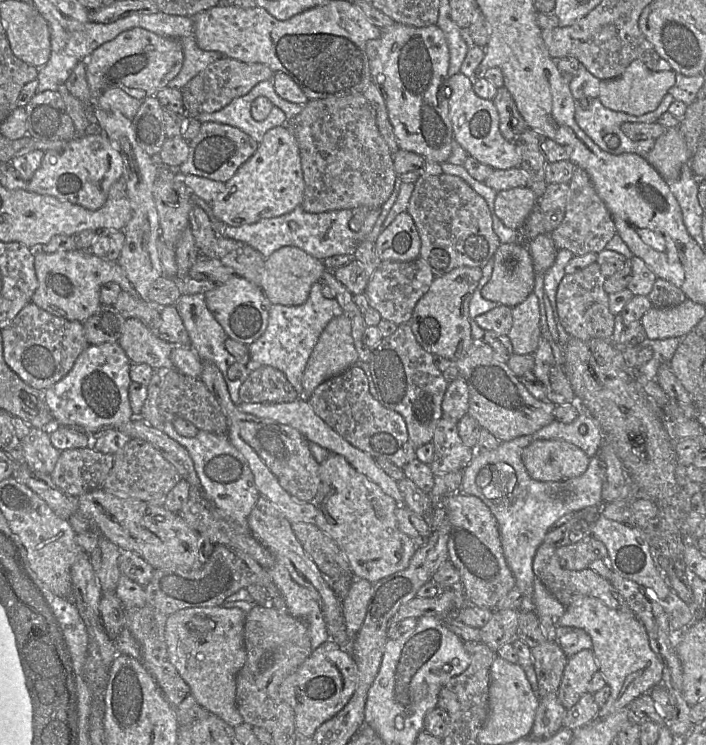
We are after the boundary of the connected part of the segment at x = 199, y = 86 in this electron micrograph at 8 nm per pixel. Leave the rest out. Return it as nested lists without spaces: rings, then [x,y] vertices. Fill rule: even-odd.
[[[221,57],[198,73],[185,87],[198,103],[198,113],[208,114],[219,111],[234,99],[246,95],[258,83],[272,80],[274,74],[275,72],[264,64],[250,64],[228,57]]]

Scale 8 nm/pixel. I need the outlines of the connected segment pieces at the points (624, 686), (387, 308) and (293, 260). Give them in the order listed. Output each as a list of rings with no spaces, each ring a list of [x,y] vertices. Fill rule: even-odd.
[[[586,597],[567,606],[556,625],[581,628],[591,637],[599,672],[611,690],[607,702],[599,709],[598,718],[628,707],[634,699],[662,683],[663,663],[651,649],[647,632],[635,615],[611,609],[597,598]]]
[[[420,258],[408,262],[381,261],[365,289],[370,308],[377,310],[382,319],[396,325],[407,324],[417,302],[428,291],[435,276]]]
[[[286,246],[275,251],[265,260],[260,288],[270,305],[298,306],[305,303],[311,287],[323,276],[326,268],[322,260],[312,257],[304,250]]]

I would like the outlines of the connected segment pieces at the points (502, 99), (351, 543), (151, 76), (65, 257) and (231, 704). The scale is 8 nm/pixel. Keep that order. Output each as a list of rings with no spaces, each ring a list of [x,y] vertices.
[[[504,86],[498,88],[492,101],[499,114],[499,128],[502,135],[508,141],[515,143],[517,138],[530,127],[518,111],[511,93]]]
[[[330,453],[325,461],[319,464],[319,477],[320,477],[320,485],[318,489],[318,497],[315,500],[315,504],[317,506],[317,514],[314,519],[314,524],[325,534],[327,534],[339,547],[339,549],[343,552],[351,573],[355,579],[365,579],[370,583],[374,584],[379,580],[391,576],[397,572],[405,570],[413,555],[415,554],[417,547],[414,542],[404,534],[398,527],[395,511],[398,507],[398,503],[389,495],[387,495],[377,484],[368,479],[364,474],[358,472],[342,455],[336,453]]]
[[[132,28],[98,47],[86,60],[90,104],[110,113],[133,119],[144,101],[167,88],[184,61],[179,41],[142,28]]]
[[[35,250],[34,267],[38,286],[32,303],[48,313],[69,321],[84,322],[101,306],[101,287],[110,282],[117,283],[122,291],[135,294],[134,288],[117,262],[103,260],[89,251],[57,251],[45,253]]]
[[[224,606],[185,608],[167,617],[165,641],[170,662],[189,685],[197,703],[228,725],[244,723],[236,706],[236,677],[246,662],[246,612]]]

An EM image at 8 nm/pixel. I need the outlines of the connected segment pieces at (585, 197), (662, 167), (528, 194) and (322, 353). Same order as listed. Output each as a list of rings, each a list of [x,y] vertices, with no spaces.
[[[576,166],[568,185],[569,197],[564,219],[550,236],[558,250],[567,249],[574,256],[582,256],[590,252],[599,253],[617,233],[615,222],[584,169]]]
[[[678,126],[667,128],[656,139],[654,148],[647,154],[647,160],[665,181],[680,177],[683,165],[690,162],[690,151]]]
[[[517,187],[497,192],[494,211],[506,227],[520,230],[537,204],[537,197],[531,188]]]
[[[343,313],[333,318],[320,335],[303,372],[304,391],[300,398],[308,400],[322,382],[343,373],[358,361],[352,321]]]

